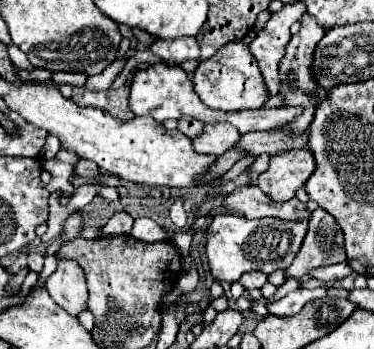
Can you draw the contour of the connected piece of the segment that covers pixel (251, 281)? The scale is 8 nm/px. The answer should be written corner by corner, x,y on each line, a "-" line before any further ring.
254,270
254,272
242,274
238,282
244,286
244,290
254,290
254,288
262,288
266,284
266,278
268,278
268,274

